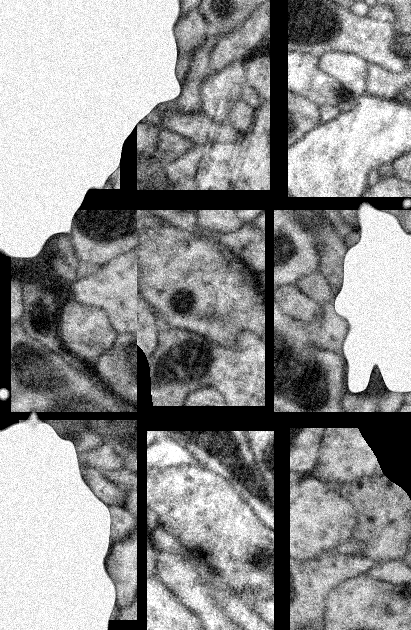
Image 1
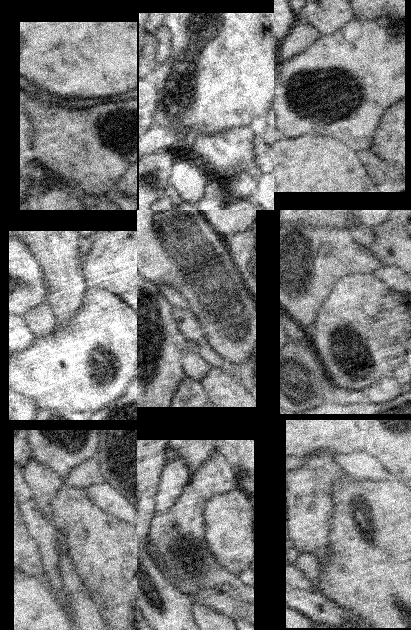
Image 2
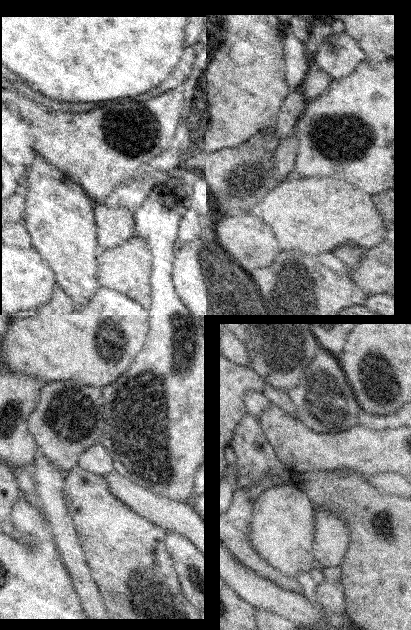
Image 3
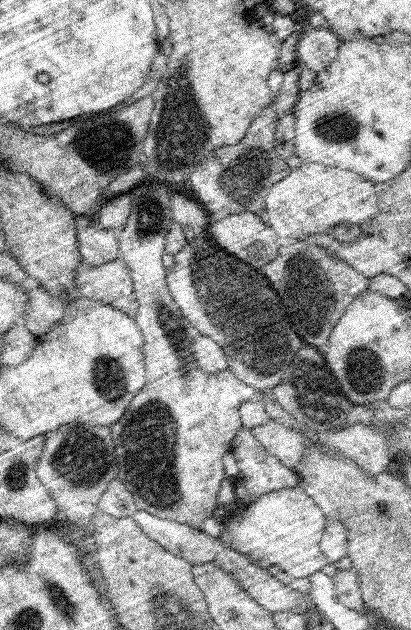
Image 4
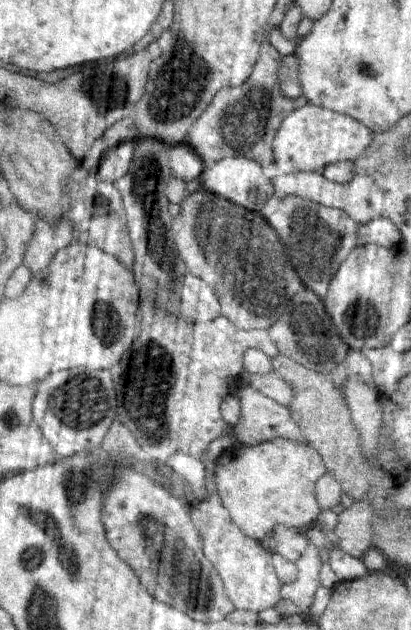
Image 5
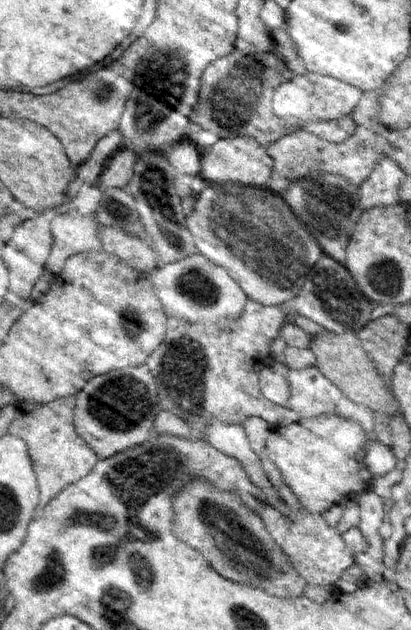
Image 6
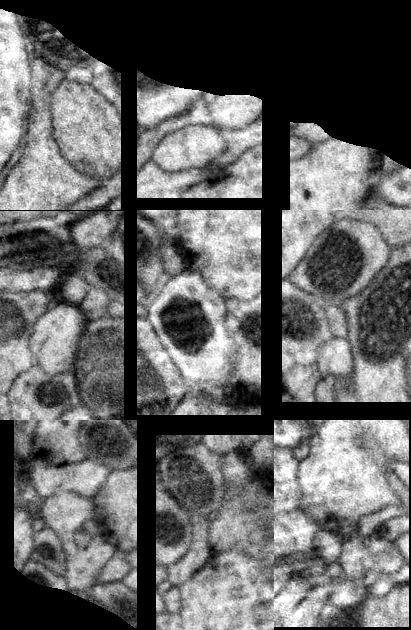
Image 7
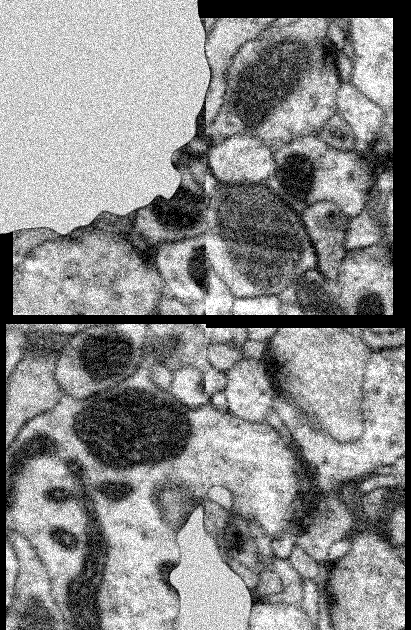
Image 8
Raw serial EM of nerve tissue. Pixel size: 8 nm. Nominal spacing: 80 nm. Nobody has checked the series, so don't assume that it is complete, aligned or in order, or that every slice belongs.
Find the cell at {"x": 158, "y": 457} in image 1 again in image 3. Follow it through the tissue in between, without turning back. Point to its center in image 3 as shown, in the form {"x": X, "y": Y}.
{"x": 175, "y": 517}

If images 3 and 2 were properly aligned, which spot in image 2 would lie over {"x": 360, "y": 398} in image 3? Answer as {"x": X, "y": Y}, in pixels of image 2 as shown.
{"x": 329, "y": 375}

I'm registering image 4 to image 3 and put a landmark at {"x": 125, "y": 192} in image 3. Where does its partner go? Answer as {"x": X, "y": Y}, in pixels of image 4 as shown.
{"x": 106, "y": 203}

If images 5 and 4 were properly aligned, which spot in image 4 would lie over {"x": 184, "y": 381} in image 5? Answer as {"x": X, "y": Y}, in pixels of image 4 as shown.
{"x": 184, "y": 438}

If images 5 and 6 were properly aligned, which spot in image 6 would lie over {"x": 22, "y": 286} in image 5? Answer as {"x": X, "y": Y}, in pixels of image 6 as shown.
{"x": 46, "y": 296}

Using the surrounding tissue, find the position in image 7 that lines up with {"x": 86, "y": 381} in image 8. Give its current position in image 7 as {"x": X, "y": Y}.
{"x": 369, "y": 255}

